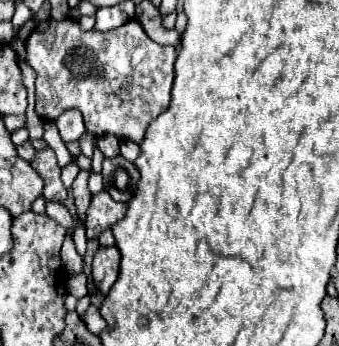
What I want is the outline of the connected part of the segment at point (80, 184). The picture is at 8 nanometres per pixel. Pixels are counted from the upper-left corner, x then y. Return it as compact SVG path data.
M81 170L73 182L73 196L75 196L75 206L77 206L77 216L83 220L85 218L85 212L89 208L89 202L91 202L91 192L89 192L89 186L87 186L87 180L89 180L89 172L87 170Z

